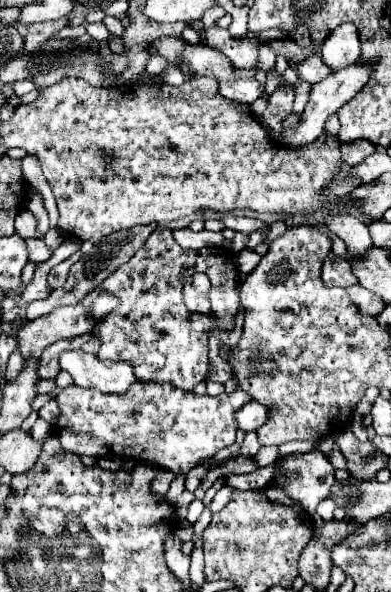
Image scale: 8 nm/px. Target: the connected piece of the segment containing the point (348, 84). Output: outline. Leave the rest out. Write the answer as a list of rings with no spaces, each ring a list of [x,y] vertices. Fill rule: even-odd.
[[[358,62],[358,64],[354,64],[354,66],[346,68],[346,70],[336,70],[328,78],[324,78],[322,82],[314,84],[312,92],[310,92],[310,100],[308,100],[308,104],[306,104],[302,116],[300,116],[302,118],[300,124],[294,126],[294,128],[284,128],[282,130],[284,142],[288,142],[288,146],[292,146],[292,148],[302,148],[304,144],[314,142],[324,132],[326,118],[330,114],[334,114],[340,106],[344,106],[348,100],[352,100],[362,90],[362,86],[366,86],[370,74],[372,74],[372,64],[360,64]]]

